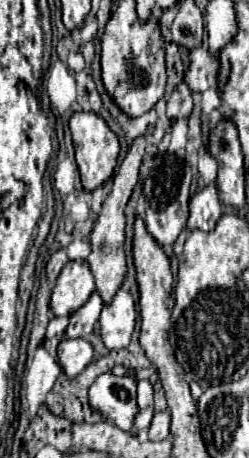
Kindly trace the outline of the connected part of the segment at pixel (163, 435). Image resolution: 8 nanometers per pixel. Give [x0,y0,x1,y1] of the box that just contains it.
[148,412,170,442]

